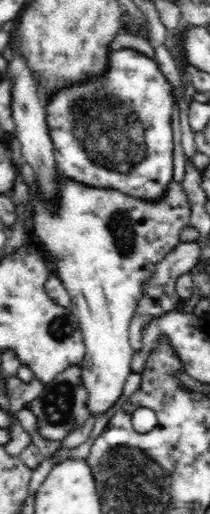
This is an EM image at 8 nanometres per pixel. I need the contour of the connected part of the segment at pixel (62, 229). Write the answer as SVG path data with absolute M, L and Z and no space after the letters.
M70 176L59 177L59 181L55 181L55 177L53 177L53 186L55 186L56 191L53 192L53 195L46 195L44 199L41 199L41 195L39 195L37 191L31 193L33 197L31 197L29 205L33 207L33 211L31 211L31 223L33 223L33 229L35 229L32 236L36 239L41 239L41 245L45 245L49 257L52 258L51 263L54 274L63 282L63 285L67 288L67 292L71 295L72 299L69 305L69 311L75 314L79 320L86 347L86 355L79 365L82 369L82 383L87 388L89 413L91 415L97 415L98 417L115 405L115 401L117 401L123 393L123 385L125 385L127 377L133 372L131 369L131 360L134 358L136 351L131 347L129 341L131 319L134 318L138 302L142 299L143 295L146 294L146 286L149 285L151 275L154 274L155 266L157 266L162 259L165 259L165 256L172 249L175 249L175 246L180 242L179 235L181 235L181 230L185 226L190 225L191 208L185 190L186 187L183 184L175 182L173 179L169 182L164 194L156 202L147 202L147 200L135 198L135 196L131 196L131 194L125 194L121 192L121 190L115 190L113 188L103 189L95 186L87 187L87 185L79 183L79 181L73 181L73 179L69 179L69 177Z

